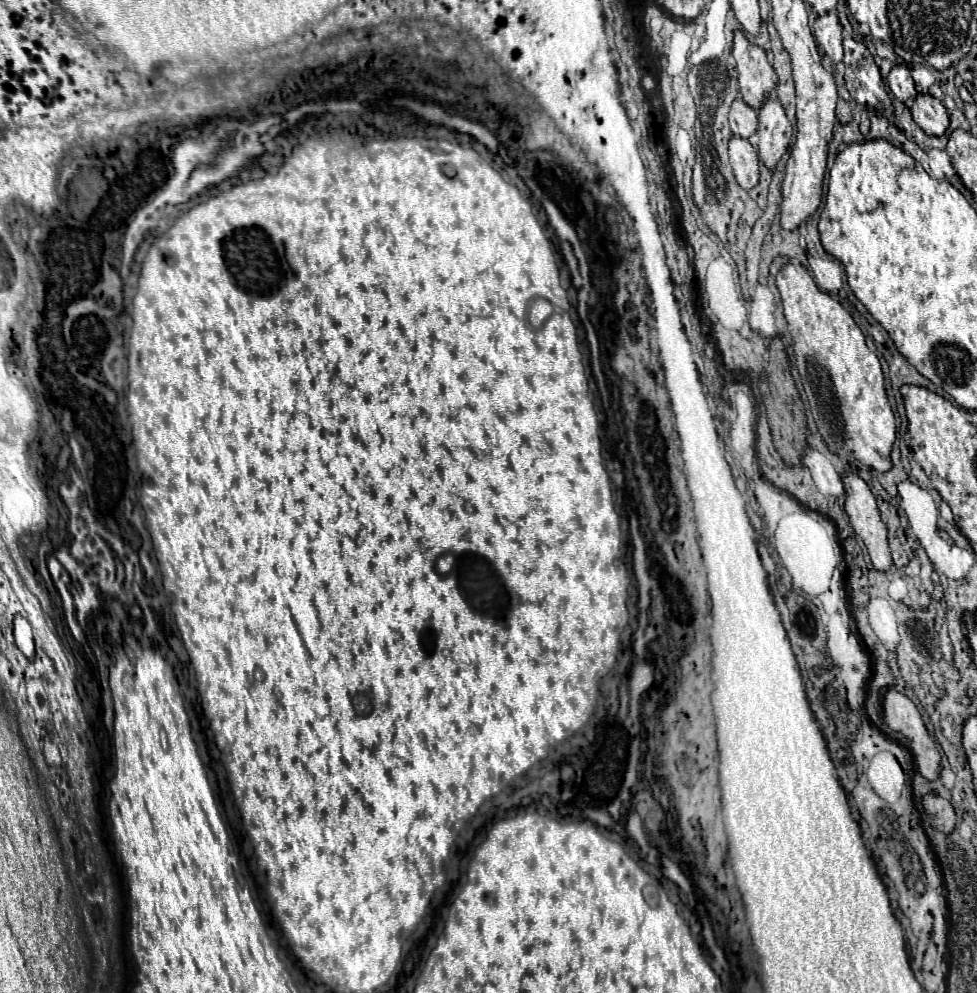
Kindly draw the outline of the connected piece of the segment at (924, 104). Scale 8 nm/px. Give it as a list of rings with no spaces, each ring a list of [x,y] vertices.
[[[916,95],[912,105],[914,121],[924,129],[928,135],[944,135],[950,127],[950,117],[942,101],[934,99],[932,95]]]

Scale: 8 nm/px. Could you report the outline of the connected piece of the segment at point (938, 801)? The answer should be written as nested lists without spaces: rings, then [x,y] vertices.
[[[928,795],[924,797],[924,809],[928,813],[930,825],[946,835],[950,835],[956,827],[956,813],[950,801],[938,797],[938,795]]]

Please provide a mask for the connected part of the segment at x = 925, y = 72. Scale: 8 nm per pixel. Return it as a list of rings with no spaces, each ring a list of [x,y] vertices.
[[[924,65],[914,67],[912,69],[912,77],[914,77],[914,81],[916,81],[916,85],[920,87],[922,93],[928,93],[930,85],[934,85],[934,81],[936,81],[934,75],[932,75],[932,71],[928,67],[924,67]]]

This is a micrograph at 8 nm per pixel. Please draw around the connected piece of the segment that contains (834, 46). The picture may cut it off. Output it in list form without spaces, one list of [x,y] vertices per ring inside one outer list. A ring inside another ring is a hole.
[[[834,11],[816,19],[814,37],[816,37],[816,43],[824,49],[824,53],[834,63],[842,61],[842,53],[844,53],[844,49],[842,49],[842,25],[840,25]]]

